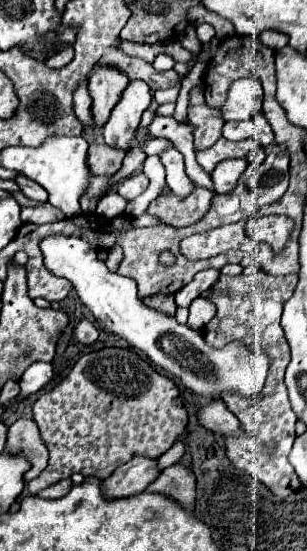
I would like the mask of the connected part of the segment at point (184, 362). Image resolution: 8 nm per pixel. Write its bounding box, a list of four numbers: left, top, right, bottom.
[40,236,268,398]

